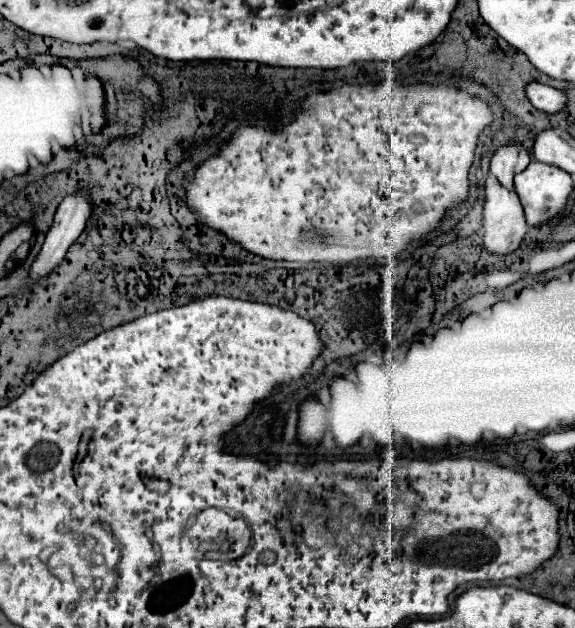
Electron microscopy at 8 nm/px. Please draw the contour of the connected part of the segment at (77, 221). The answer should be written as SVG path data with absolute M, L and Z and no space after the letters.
M81 190L79 194L67 196L55 214L55 222L51 230L47 232L45 244L31 266L31 282L35 282L41 276L47 276L57 264L65 258L67 248L79 238L79 234L85 228L87 212L91 212L91 204L87 200L87 194Z

